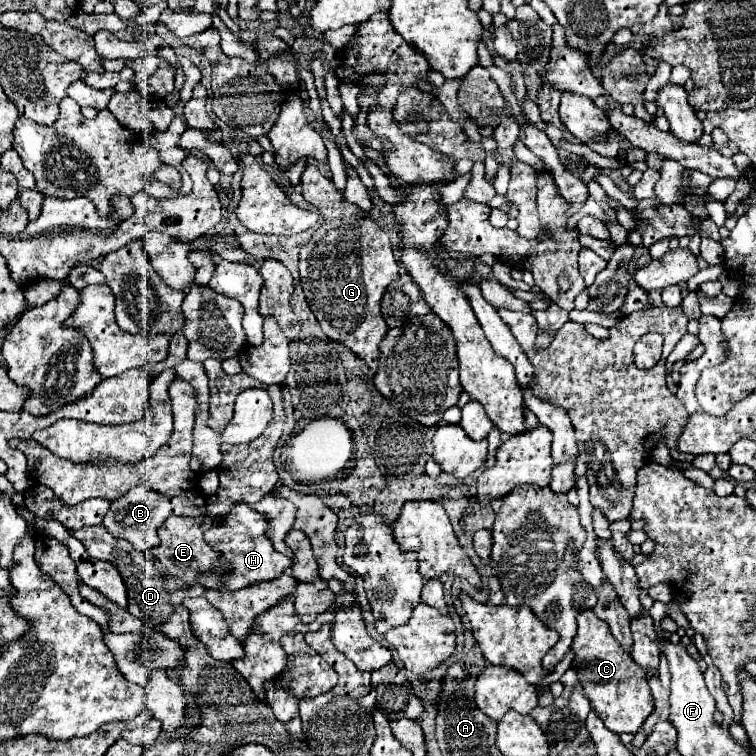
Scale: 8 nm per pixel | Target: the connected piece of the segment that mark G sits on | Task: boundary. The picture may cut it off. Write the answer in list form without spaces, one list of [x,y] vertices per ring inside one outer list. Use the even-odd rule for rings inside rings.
[[[317,165],[305,167],[301,189],[305,201],[315,205],[323,219],[311,241],[301,247],[299,253],[301,287],[307,303],[327,337],[347,345],[353,353],[365,359],[373,371],[377,371],[379,343],[389,329],[379,303],[387,285],[395,281],[401,271],[389,235],[377,225],[371,213],[347,203],[343,193],[319,171]]]

